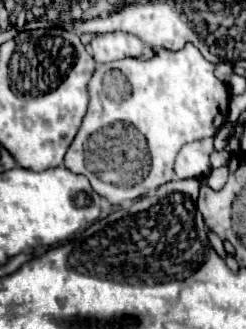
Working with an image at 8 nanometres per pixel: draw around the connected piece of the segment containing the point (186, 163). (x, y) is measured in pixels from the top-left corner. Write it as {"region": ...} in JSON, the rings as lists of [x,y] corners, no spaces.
{"region":[[[201,138],[185,144],[175,160],[175,174],[181,180],[201,176],[209,166],[209,154],[213,152],[213,138]]]}

